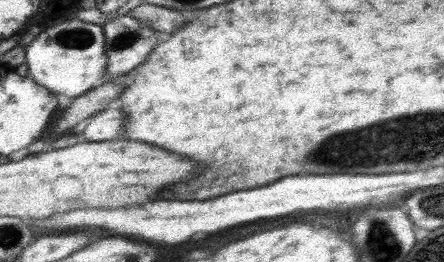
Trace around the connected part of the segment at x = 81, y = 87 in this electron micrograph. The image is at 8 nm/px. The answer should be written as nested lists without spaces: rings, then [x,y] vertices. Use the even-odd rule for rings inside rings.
[[[76,17],[45,28],[27,46],[25,63],[33,81],[55,95],[79,97],[105,81],[107,57],[102,25],[87,23]]]

